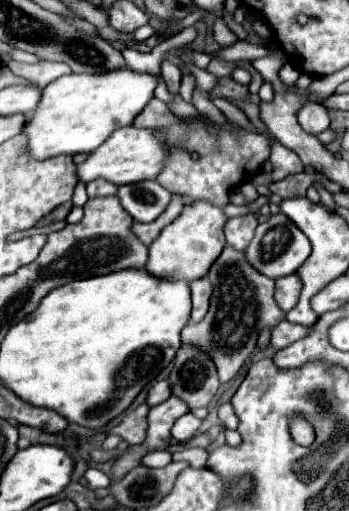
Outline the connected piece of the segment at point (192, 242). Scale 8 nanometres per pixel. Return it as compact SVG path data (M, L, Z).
M192 201L190 205L184 207L182 217L178 217L166 229L162 229L158 239L148 247L150 255L148 255L146 271L150 271L158 279L168 279L168 281L184 279L190 283L194 279L202 279L226 245L222 231L224 223L226 223L226 215L222 213L222 209L206 201Z

